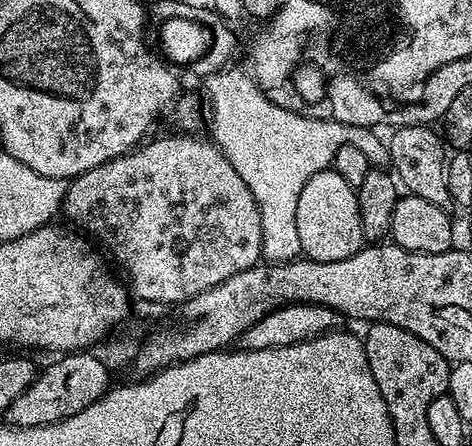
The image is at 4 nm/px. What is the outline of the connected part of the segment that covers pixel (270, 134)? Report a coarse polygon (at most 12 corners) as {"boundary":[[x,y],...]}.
{"boundary":[[248,71],[208,77],[207,128],[259,212],[261,255],[301,252],[305,183],[372,127],[280,108]]}

